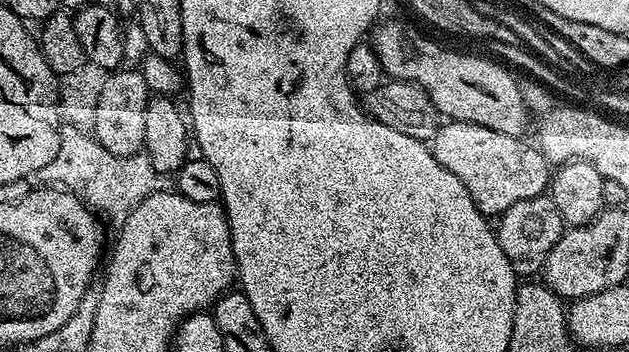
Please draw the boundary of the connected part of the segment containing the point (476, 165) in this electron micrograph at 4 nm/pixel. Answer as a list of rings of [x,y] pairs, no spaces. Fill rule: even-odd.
[[[447,120],[438,127],[429,145],[437,164],[449,168],[449,172],[465,184],[479,211],[484,216],[498,216],[513,208],[517,200],[538,198],[548,189],[549,163],[528,142],[523,138],[505,136],[505,132],[493,132],[493,128],[481,124]]]

